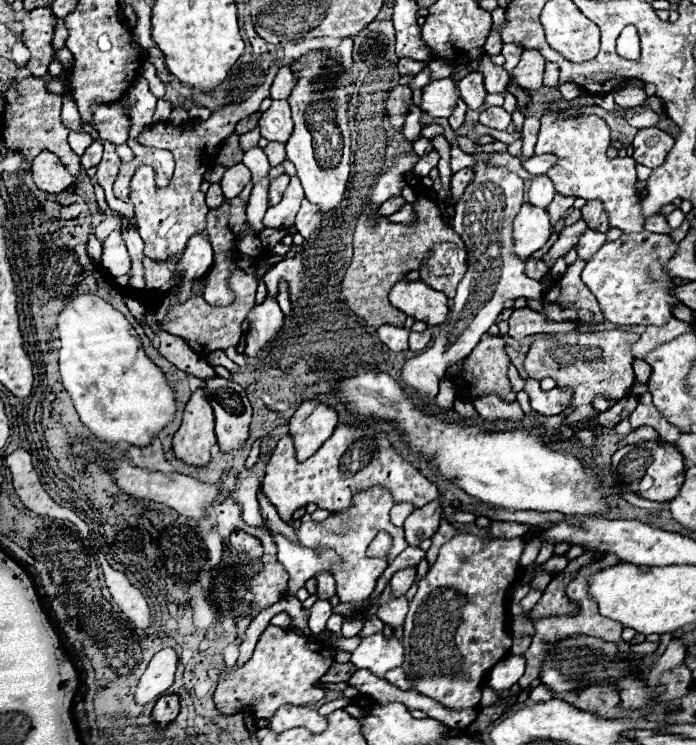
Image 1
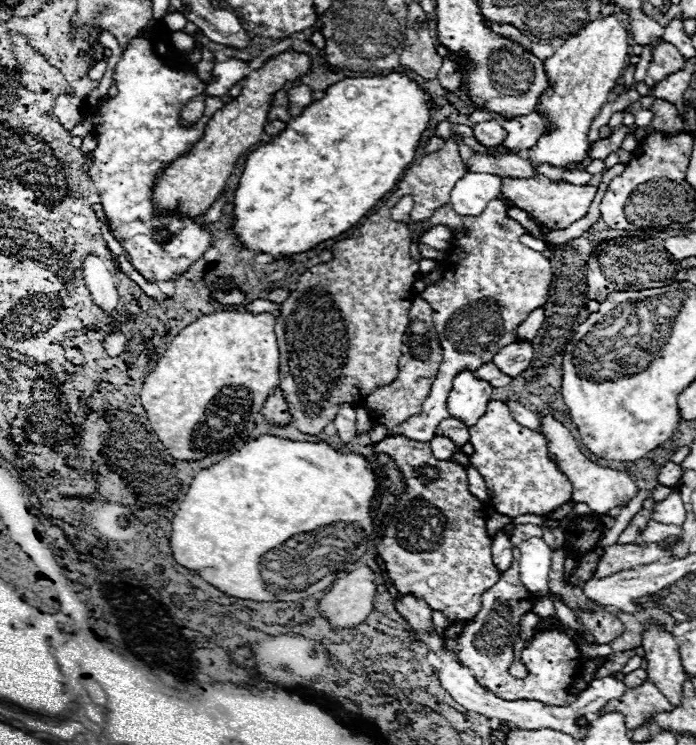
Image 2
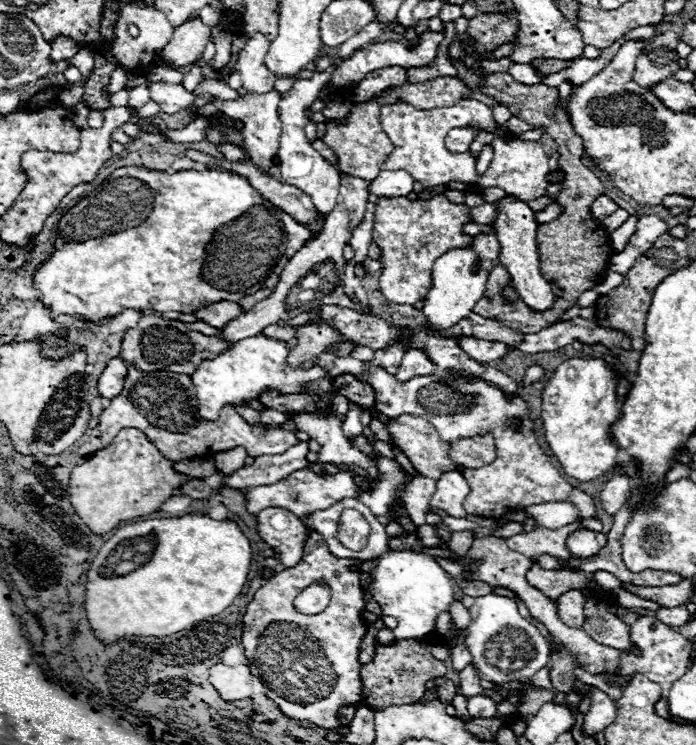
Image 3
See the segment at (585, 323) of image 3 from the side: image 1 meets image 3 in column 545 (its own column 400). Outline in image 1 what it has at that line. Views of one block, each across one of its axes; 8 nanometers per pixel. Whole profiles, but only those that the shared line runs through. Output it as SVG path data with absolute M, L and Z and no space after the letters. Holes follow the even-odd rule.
M380 326L378 328L378 338L392 350L392 352L402 352L408 350L408 332L406 328L396 328L396 326Z

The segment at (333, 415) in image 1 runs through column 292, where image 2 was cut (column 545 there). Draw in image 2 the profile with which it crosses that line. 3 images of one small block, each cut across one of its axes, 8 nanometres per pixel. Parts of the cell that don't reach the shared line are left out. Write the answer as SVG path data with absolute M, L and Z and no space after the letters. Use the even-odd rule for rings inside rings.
M546 414L546 416L540 416L540 422L542 422L542 430L540 434L546 438L548 442L548 450L550 450L550 458L556 460L560 472L564 476L570 478L570 484L572 484L572 502L578 504L578 502L584 502L588 504L594 512L600 512L604 514L606 510L614 508L616 504L628 504L638 488L636 484L632 482L632 478L626 474L626 472L618 472L618 470L612 470L612 468L604 468L604 466L598 466L594 462L590 462L578 448L576 440L572 438L570 430L560 424L552 414Z

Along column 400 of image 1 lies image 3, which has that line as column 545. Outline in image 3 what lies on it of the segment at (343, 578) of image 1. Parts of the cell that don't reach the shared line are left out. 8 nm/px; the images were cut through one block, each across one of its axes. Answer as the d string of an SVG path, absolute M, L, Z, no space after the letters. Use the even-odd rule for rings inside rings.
M568 524L568 526L562 526L562 528L556 528L556 530L548 530L548 528L538 528L530 534L518 534L518 536L512 536L506 540L506 544L528 556L528 558L536 558L538 554L542 552L548 552L548 554L554 554L554 556L562 556L562 558L568 558L570 552L564 544L564 540L568 538L570 532L574 532L576 528L582 528L580 524Z

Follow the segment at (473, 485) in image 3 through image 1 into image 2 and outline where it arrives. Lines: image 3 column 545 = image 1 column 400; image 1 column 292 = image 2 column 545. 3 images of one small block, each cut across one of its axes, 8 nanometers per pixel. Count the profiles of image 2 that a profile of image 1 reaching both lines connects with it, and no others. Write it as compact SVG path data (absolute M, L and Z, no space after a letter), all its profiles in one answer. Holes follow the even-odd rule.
M502 400L488 402L484 416L468 432L474 446L470 464L482 474L496 512L510 518L516 518L520 514L545 517L570 501L572 486L548 458L544 436L528 430L526 426L520 426Z

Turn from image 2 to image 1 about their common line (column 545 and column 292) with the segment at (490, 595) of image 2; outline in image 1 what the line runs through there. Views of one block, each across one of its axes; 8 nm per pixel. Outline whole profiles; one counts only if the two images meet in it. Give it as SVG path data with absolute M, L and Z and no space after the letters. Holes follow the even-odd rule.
M268 626L260 636L254 656L240 668L224 666L220 670L220 682L214 692L216 708L224 716L234 716L240 710L252 712L256 718L270 718L278 706L290 704L312 704L326 696L326 690L314 684L328 672L335 660L335 649L312 641L307 636L296 636L280 626Z

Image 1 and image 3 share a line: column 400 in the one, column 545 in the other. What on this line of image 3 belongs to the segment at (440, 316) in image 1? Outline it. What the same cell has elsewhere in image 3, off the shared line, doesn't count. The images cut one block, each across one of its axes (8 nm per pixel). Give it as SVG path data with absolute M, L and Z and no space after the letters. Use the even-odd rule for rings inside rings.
M506 196L502 198L498 204L498 216L494 220L494 228L496 228L496 236L500 240L500 254L498 254L498 262L502 266L506 266L510 280L516 288L516 292L520 294L520 298L538 312L548 310L554 304L554 294L550 284L544 280L542 272L540 272L540 260L538 260L538 246L536 246L536 230L538 224L534 220L534 212L528 208L526 202L514 198L514 196Z

